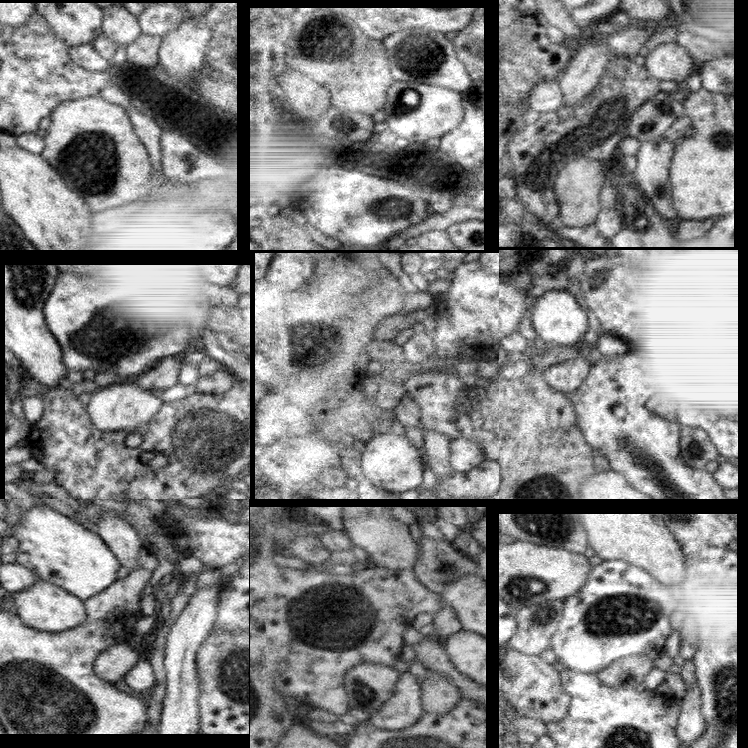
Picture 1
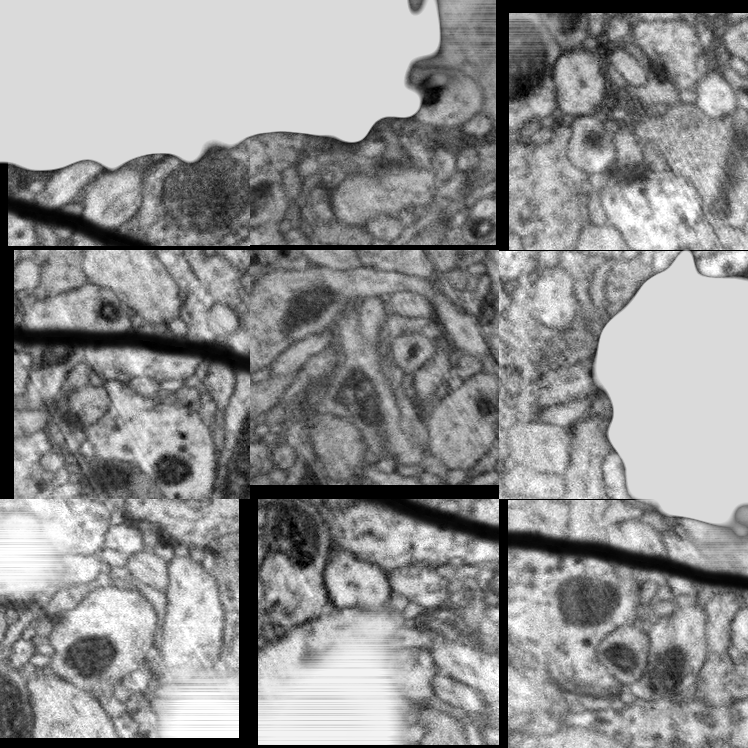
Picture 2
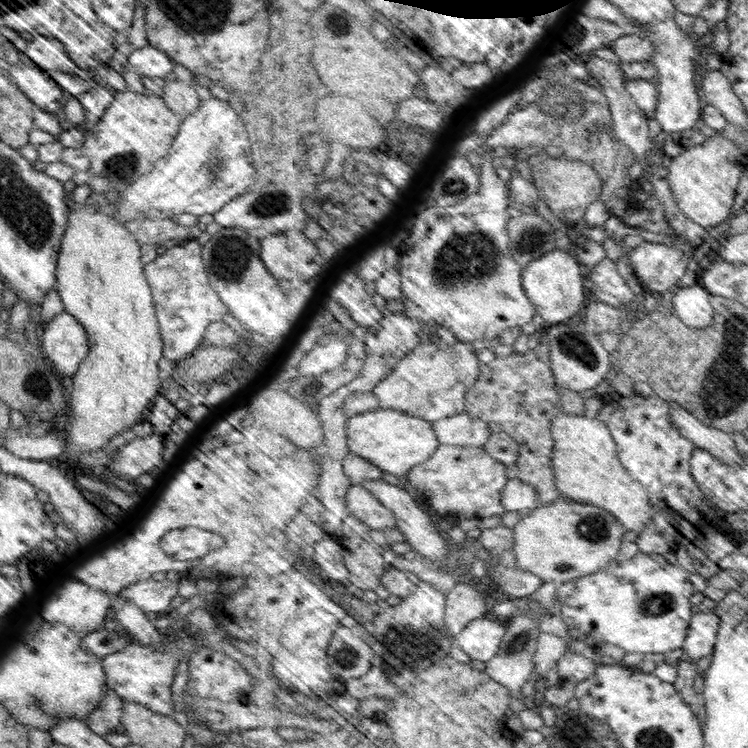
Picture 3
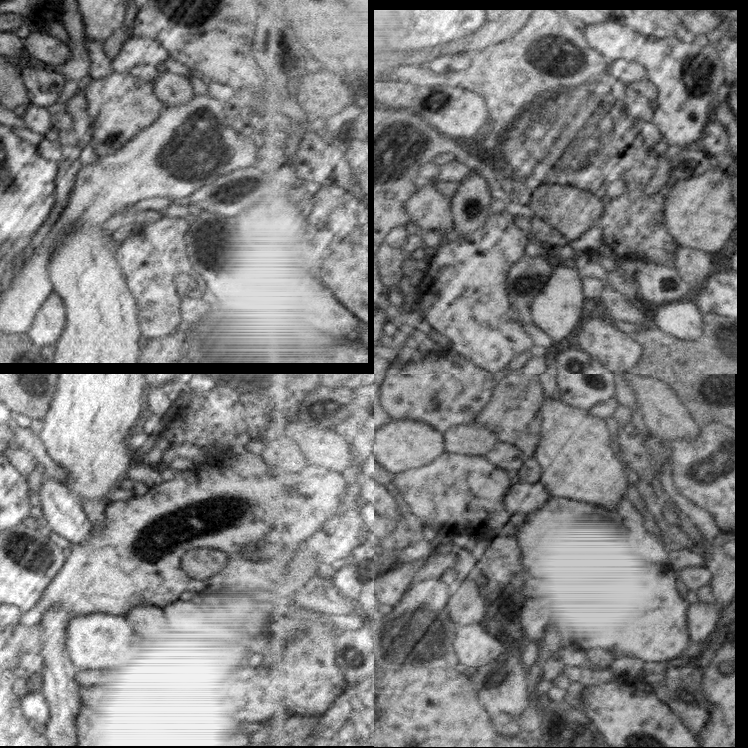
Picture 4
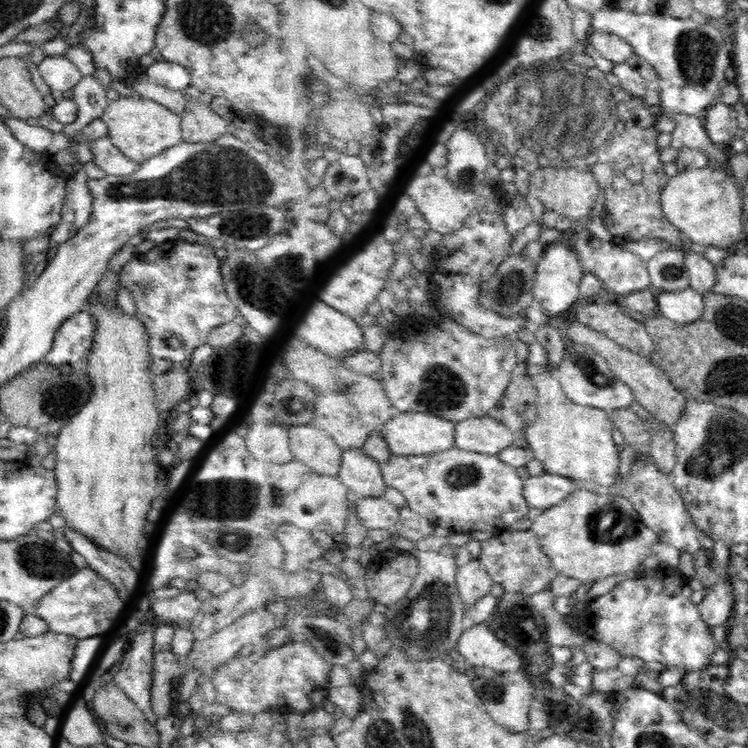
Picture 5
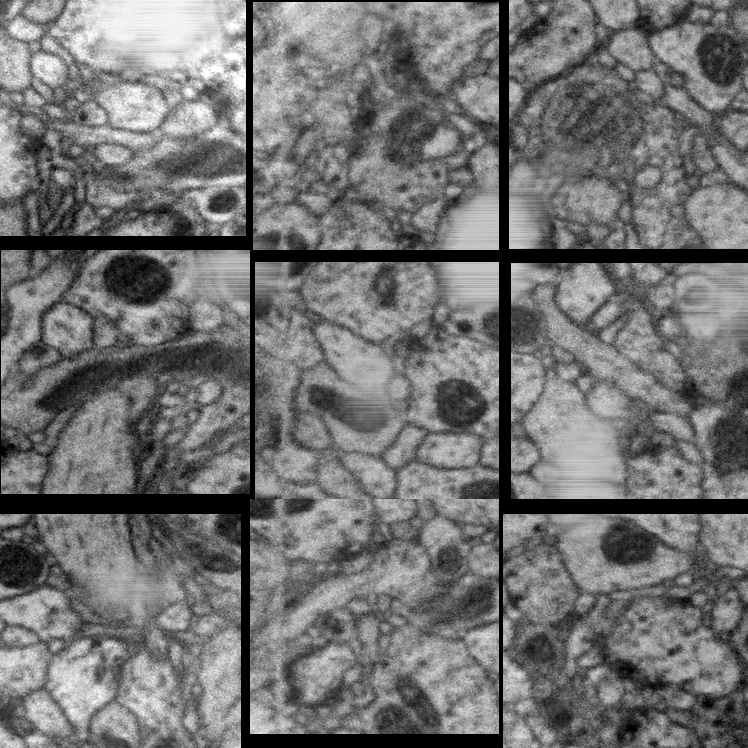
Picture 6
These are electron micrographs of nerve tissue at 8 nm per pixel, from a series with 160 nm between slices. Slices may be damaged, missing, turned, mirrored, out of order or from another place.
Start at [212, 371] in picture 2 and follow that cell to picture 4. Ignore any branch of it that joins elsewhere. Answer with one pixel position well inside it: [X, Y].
[703, 619]

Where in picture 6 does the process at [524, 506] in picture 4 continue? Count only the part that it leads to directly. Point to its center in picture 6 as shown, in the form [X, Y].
[667, 493]

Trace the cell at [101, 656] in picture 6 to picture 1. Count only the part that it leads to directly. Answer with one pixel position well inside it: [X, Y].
[55, 548]

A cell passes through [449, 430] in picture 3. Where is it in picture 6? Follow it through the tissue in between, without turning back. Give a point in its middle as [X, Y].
[516, 455]

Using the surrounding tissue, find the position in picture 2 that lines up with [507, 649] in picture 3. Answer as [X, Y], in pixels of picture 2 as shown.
[33, 383]

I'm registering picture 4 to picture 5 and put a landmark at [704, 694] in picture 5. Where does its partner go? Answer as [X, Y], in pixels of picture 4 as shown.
[694, 695]

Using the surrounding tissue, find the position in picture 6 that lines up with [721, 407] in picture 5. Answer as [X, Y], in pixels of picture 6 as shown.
[738, 423]

